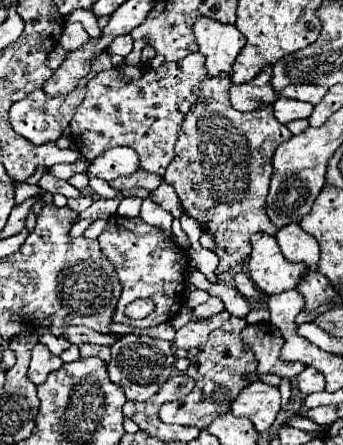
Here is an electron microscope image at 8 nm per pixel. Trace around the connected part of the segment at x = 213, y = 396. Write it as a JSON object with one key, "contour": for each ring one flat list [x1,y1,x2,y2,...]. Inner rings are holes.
{"contour":[[229,318,223,326,219,326,209,340,189,350,187,358,191,360,191,366,187,374,195,380,195,388,189,396,177,402,167,402,161,406,159,418,167,424,185,424,185,426,197,426,207,428,215,418,229,412,231,402,237,398,237,394,249,386,253,380,257,380,257,360,253,358,253,352,249,346,243,346,241,342,241,330,247,326,247,320,243,318]]}

